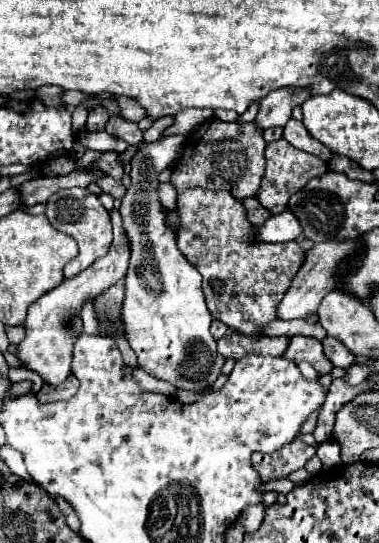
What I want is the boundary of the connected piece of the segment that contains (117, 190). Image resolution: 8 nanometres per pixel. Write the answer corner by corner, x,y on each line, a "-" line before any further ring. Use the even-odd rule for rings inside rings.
105,176
105,178
99,178
97,180
97,184
103,188
103,192
107,192
107,194
111,194
113,198
123,198
125,196
125,186
119,182
119,180
115,180
115,178
111,178
111,176

